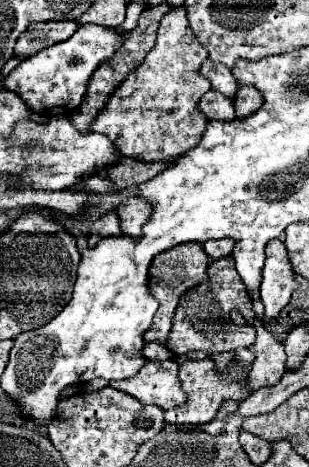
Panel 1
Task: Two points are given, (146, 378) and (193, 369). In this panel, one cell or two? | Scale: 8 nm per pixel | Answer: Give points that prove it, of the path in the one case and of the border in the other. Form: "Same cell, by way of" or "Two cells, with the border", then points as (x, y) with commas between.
Two cells, with the border (165, 411), (177, 408), (185, 404), (187, 400), (187, 395), (185, 395), (180, 377), (178, 376), (179, 365)

